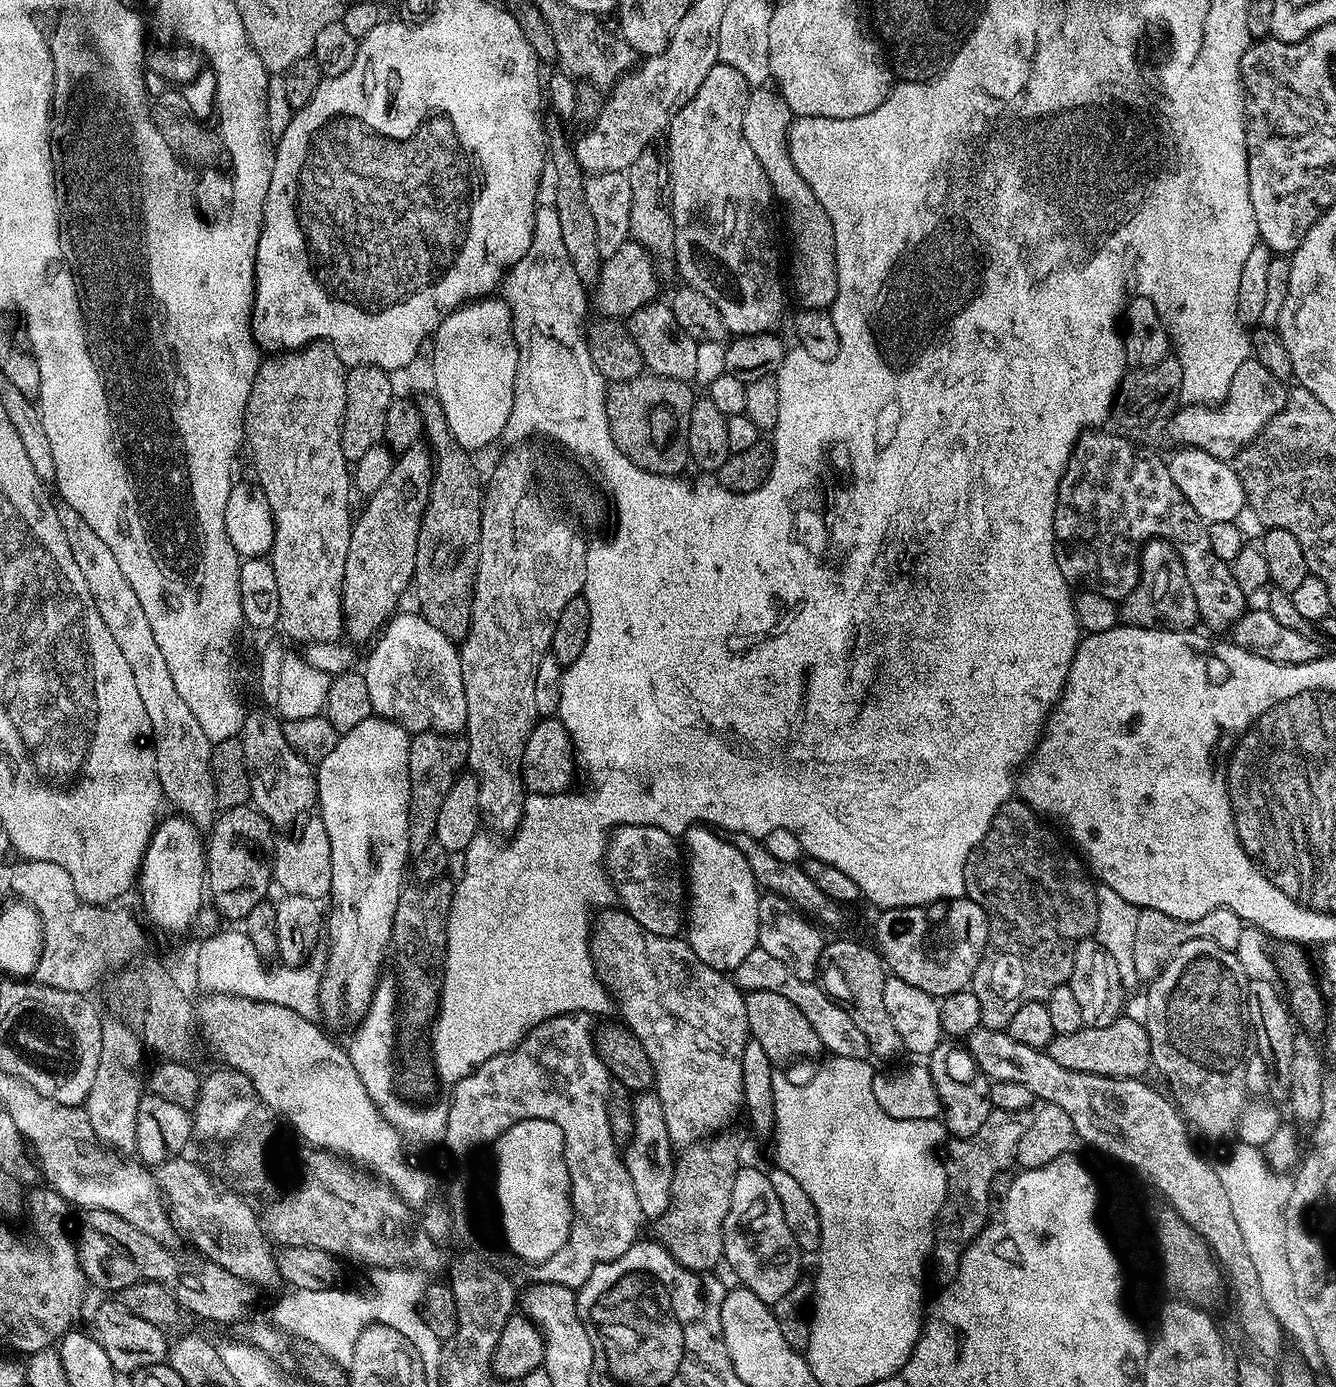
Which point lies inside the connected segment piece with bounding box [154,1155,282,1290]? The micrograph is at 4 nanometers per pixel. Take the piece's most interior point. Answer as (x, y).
(225, 1229)

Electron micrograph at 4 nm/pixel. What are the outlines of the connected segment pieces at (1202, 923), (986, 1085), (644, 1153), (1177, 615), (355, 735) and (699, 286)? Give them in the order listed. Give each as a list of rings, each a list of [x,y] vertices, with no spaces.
[[[1219,908],[1206,918],[1197,920],[1179,920],[1170,918],[1170,914],[1162,914],[1162,910],[1140,909],[1138,914],[1138,926],[1134,933],[1134,968],[1138,970],[1141,981],[1151,982],[1162,969],[1164,964],[1170,962],[1170,958],[1182,946],[1182,942],[1190,942],[1194,938],[1206,938],[1218,942],[1224,948],[1235,950],[1238,941],[1242,938],[1242,930],[1246,926],[1245,921],[1234,914],[1234,910]]]
[[[942,1042],[926,1060],[927,1068],[937,1086],[943,1108],[942,1123],[953,1137],[978,1134],[982,1122],[992,1113],[992,1089],[988,1075],[974,1062],[967,1047],[960,1042]]]
[[[645,1090],[633,1099],[634,1134],[627,1148],[623,1149],[622,1159],[630,1174],[630,1182],[634,1182],[634,1195],[638,1197],[638,1206],[649,1221],[659,1221],[662,1213],[672,1201],[672,1170],[674,1167],[674,1145],[670,1142],[670,1134],[666,1134],[666,1113],[662,1111],[662,1102],[656,1097],[655,1091]]]
[[[1148,540],[1140,553],[1140,583],[1119,605],[1120,619],[1135,628],[1169,628],[1172,632],[1186,632],[1197,627],[1200,611],[1198,598],[1186,578],[1186,566],[1169,540]]]
[[[372,715],[366,722],[358,722],[358,726],[354,726],[354,730],[343,733],[340,740],[334,746],[334,750],[330,750],[330,754],[326,754],[326,758],[322,758],[322,762],[315,769],[316,773],[316,794],[318,797],[318,815],[322,818],[322,822],[326,826],[326,834],[330,834],[330,866],[332,867],[332,890],[330,893],[330,901],[332,900],[332,909],[326,912],[326,944],[328,940],[328,957],[322,960],[322,971],[320,973],[320,990],[318,993],[318,999],[320,1002],[320,1010],[323,1019],[328,1019],[330,1023],[336,1024],[348,1024],[347,1026],[355,1025],[362,1017],[364,1017],[364,1011],[368,1008],[368,1003],[371,1000],[375,988],[378,983],[378,979],[381,977],[380,963],[383,962],[384,956],[386,960],[386,949],[392,942],[392,927],[394,926],[394,910],[398,910],[398,898],[400,897],[400,889],[405,883],[404,872],[406,876],[406,869],[410,864],[410,849],[408,846],[408,803],[410,802],[410,774],[408,773],[408,741],[410,734],[400,724],[395,724],[392,720],[385,720],[382,716]]]
[[[716,63],[715,66],[703,79],[698,87],[697,93],[676,114],[669,122],[666,129],[668,136],[668,152],[666,159],[668,162],[668,186],[670,189],[670,203],[672,206],[672,217],[674,218],[674,268],[687,287],[706,294],[714,306],[718,306],[718,314],[722,314],[722,322],[725,329],[733,337],[758,335],[760,332],[772,332],[779,322],[780,315],[784,312],[784,292],[786,296],[786,284],[780,281],[780,260],[776,257],[776,248],[772,245],[772,228],[768,225],[768,207],[774,204],[772,187],[766,178],[766,170],[762,170],[762,162],[754,158],[754,150],[750,150],[750,145],[746,143],[746,138],[742,134],[742,110],[746,106],[746,98],[750,91],[749,84],[734,68],[728,64]]]

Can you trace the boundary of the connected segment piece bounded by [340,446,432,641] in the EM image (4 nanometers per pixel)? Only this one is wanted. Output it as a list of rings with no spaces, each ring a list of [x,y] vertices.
[[[424,446],[407,449],[395,459],[386,482],[367,499],[364,513],[355,517],[350,550],[346,550],[340,595],[344,611],[343,635],[349,636],[349,641],[371,641],[401,607],[400,599],[413,583],[416,535],[420,529],[420,517],[428,505],[431,485],[431,451]]]

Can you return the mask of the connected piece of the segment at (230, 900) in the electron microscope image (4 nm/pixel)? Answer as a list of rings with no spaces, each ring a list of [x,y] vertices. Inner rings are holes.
[[[243,804],[237,808],[225,808],[216,817],[216,823],[210,829],[206,840],[206,892],[210,897],[211,907],[221,917],[242,922],[246,914],[258,902],[269,895],[268,884],[273,883],[272,870],[252,852],[244,852],[244,844],[240,840],[253,840],[256,844],[264,844],[273,839],[274,826],[254,806]]]

